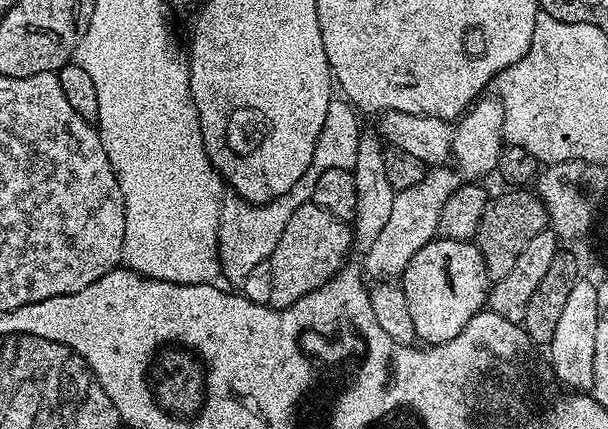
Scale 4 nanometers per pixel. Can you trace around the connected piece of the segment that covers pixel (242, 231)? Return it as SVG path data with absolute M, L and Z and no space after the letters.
M334 97L326 109L326 125L322 125L322 133L316 142L314 157L300 180L282 197L272 199L268 203L247 203L240 195L225 194L220 205L220 224L218 225L218 253L220 254L220 273L237 285L243 285L246 277L258 265L271 260L274 245L278 245L278 237L282 237L282 229L286 229L286 221L294 217L294 209L309 202L314 193L314 185L318 185L318 177L326 173L326 169L346 169L351 171L354 157L358 157L358 141L362 134L361 116L355 106L343 97Z

